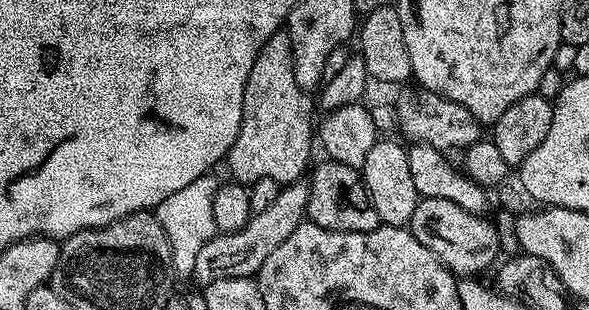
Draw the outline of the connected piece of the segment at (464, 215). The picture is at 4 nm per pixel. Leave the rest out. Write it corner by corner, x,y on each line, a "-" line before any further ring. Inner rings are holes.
421,197
408,228
415,239
419,239
419,243
430,249
455,275
481,275
477,273
483,272
493,260
498,260
497,229
481,216
480,212
472,213
447,199

